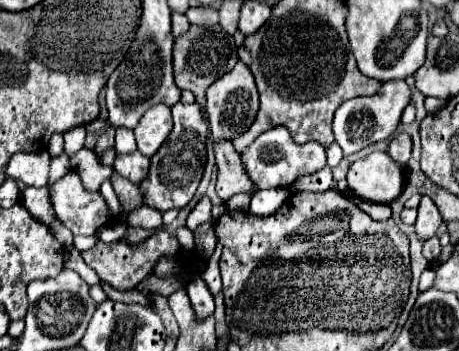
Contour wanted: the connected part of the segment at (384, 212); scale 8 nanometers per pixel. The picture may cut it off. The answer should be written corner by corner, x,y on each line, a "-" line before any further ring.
348,197
348,199
354,201
354,205
358,205
362,211
366,211
376,221
384,221
384,219
390,217
390,207
388,205
364,205
364,201
356,201
354,197

